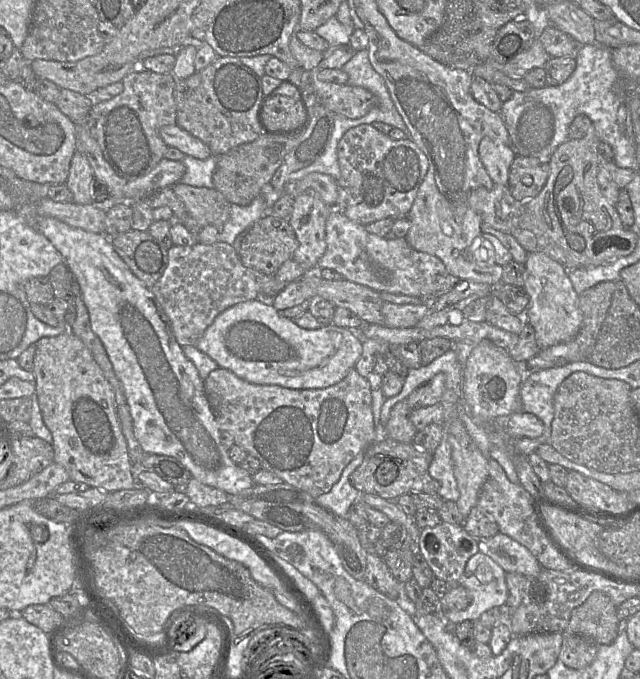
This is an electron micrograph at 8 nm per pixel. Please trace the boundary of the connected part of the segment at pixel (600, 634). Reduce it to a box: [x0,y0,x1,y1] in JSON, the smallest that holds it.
[564,592,620,645]

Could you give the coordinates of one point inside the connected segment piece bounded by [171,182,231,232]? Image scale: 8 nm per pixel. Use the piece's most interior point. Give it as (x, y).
(205, 206)

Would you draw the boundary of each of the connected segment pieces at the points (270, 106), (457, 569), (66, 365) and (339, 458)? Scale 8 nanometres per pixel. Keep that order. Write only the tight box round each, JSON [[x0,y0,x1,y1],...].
[[260,95,305,134],[419,522,479,583],[32,331,136,492],[204,367,378,499]]

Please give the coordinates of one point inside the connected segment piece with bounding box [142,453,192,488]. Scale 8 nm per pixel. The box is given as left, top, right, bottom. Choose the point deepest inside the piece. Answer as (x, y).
(170, 469)

